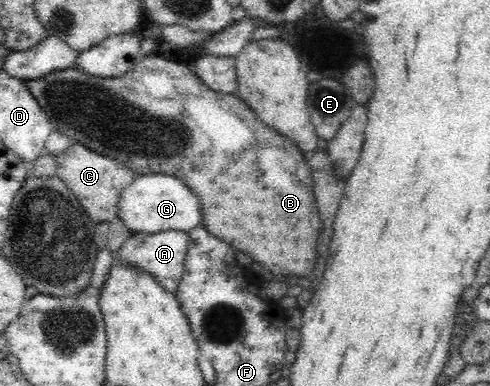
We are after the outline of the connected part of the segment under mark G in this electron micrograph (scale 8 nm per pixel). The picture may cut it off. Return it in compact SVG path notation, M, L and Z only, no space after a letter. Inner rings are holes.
M148 173L138 176L121 191L118 203L118 216L126 222L132 233L144 231L182 230L190 231L202 221L198 207L198 197L176 177L164 173Z

